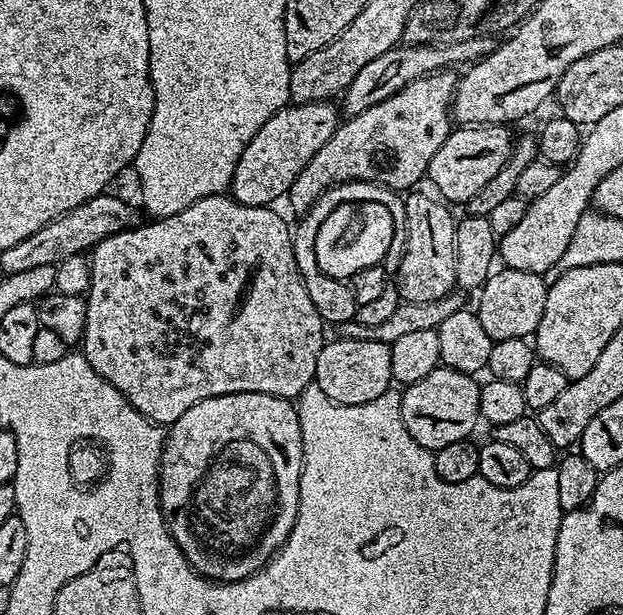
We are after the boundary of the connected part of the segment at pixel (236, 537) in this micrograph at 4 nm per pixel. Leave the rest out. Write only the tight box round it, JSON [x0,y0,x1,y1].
[159,392,303,582]

